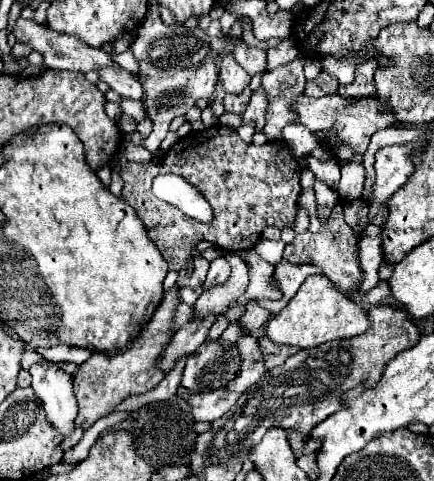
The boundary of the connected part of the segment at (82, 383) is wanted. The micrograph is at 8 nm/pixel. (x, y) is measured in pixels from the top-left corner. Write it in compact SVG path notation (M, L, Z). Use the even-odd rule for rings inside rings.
M173 287L171 291L165 293L165 297L161 299L157 311L153 313L149 325L145 325L145 329L141 329L141 337L137 337L137 341L133 341L133 345L125 353L117 353L117 355L93 353L83 365L79 365L79 369L73 375L75 377L73 391L75 391L77 403L79 403L79 415L75 421L77 427L89 429L97 419L113 413L117 409L117 405L123 403L127 397L143 395L145 391L157 387L157 383L165 377L155 367L155 361L159 359L159 355L165 351L165 345L173 337L171 317L179 305L177 291L179 291L179 287Z

